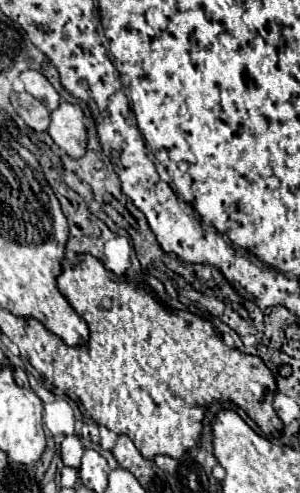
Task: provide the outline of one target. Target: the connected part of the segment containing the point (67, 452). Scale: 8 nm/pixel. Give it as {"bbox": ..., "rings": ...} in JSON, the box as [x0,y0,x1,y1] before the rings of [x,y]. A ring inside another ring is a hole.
{"bbox":[61,435,85,469],"rings":[[[67,435],[65,441],[61,443],[61,459],[69,467],[75,467],[75,469],[79,467],[83,451],[85,451],[85,447],[77,435]]]}

